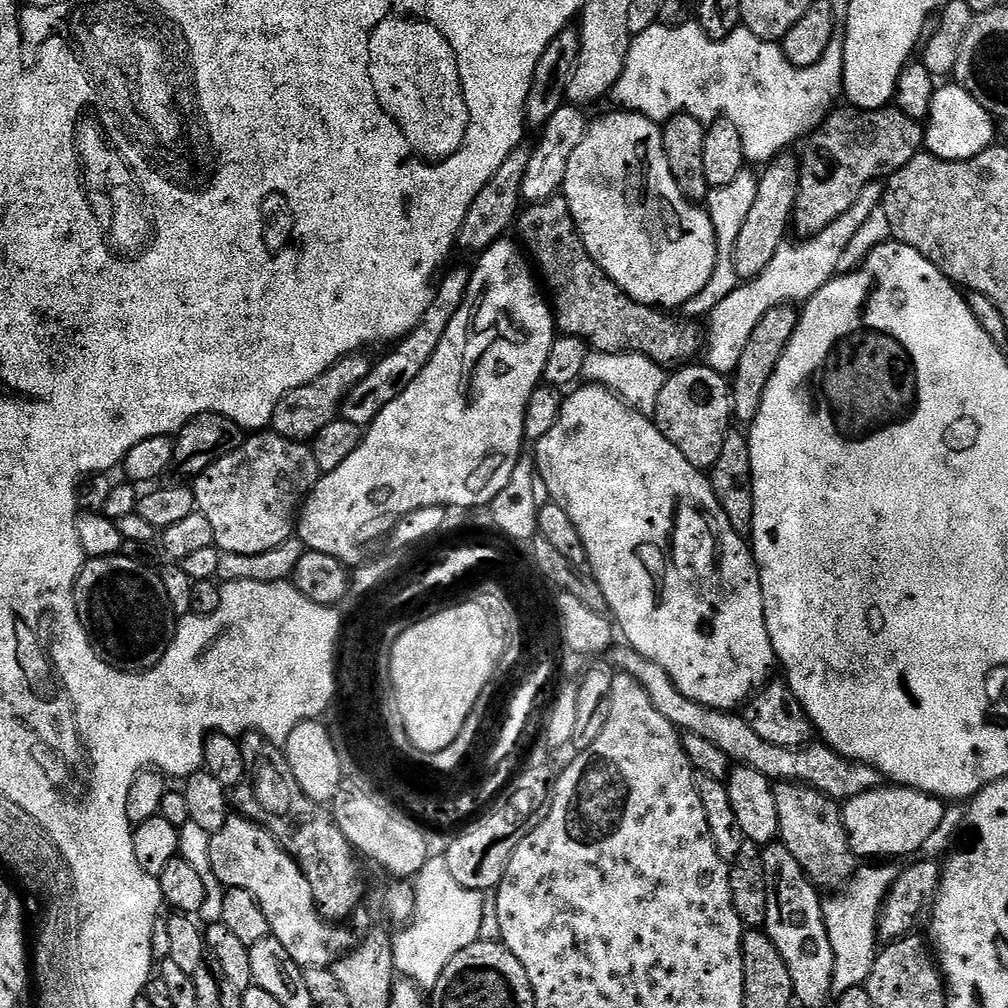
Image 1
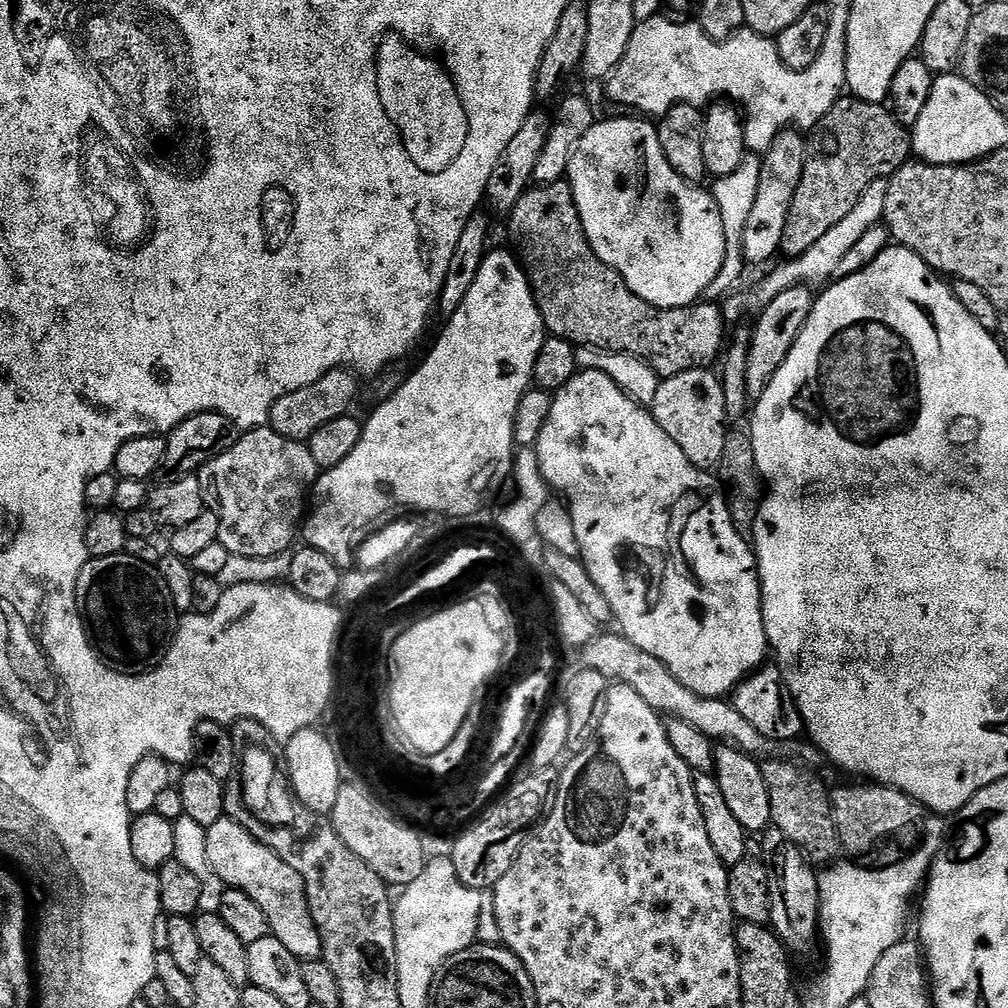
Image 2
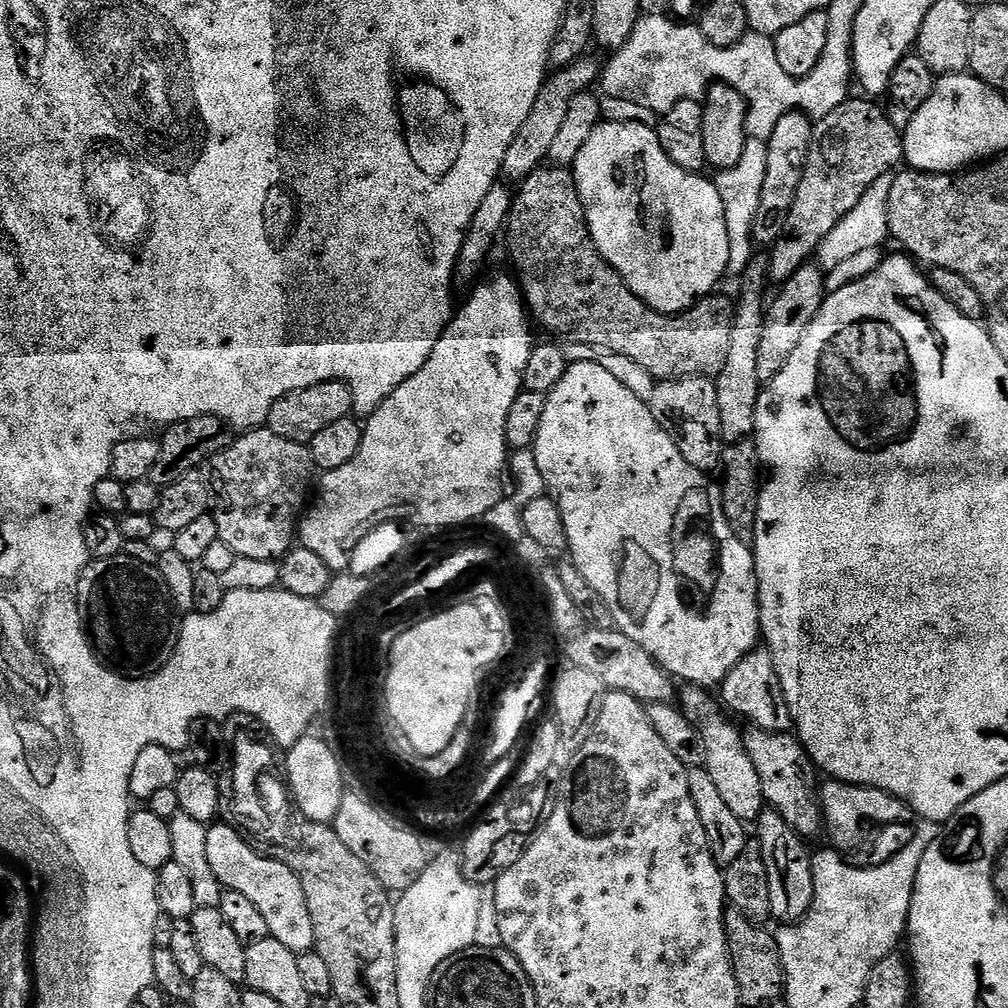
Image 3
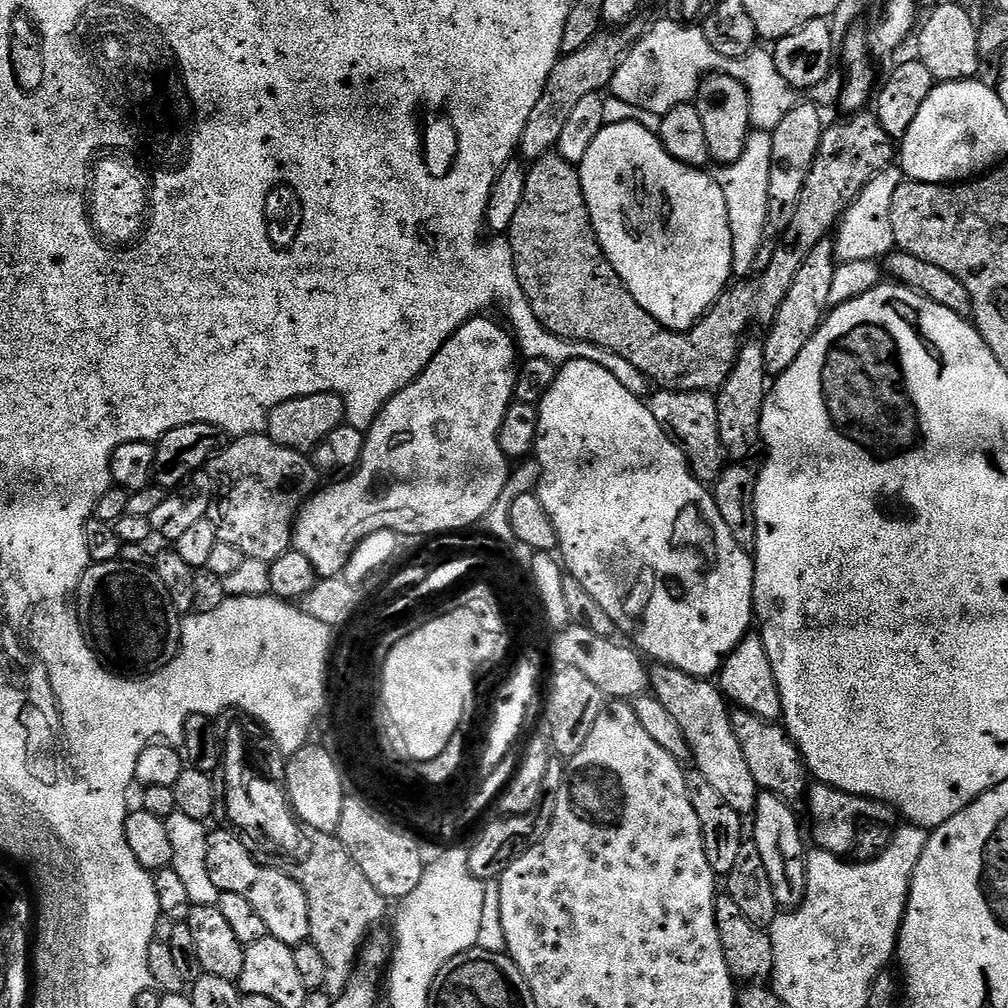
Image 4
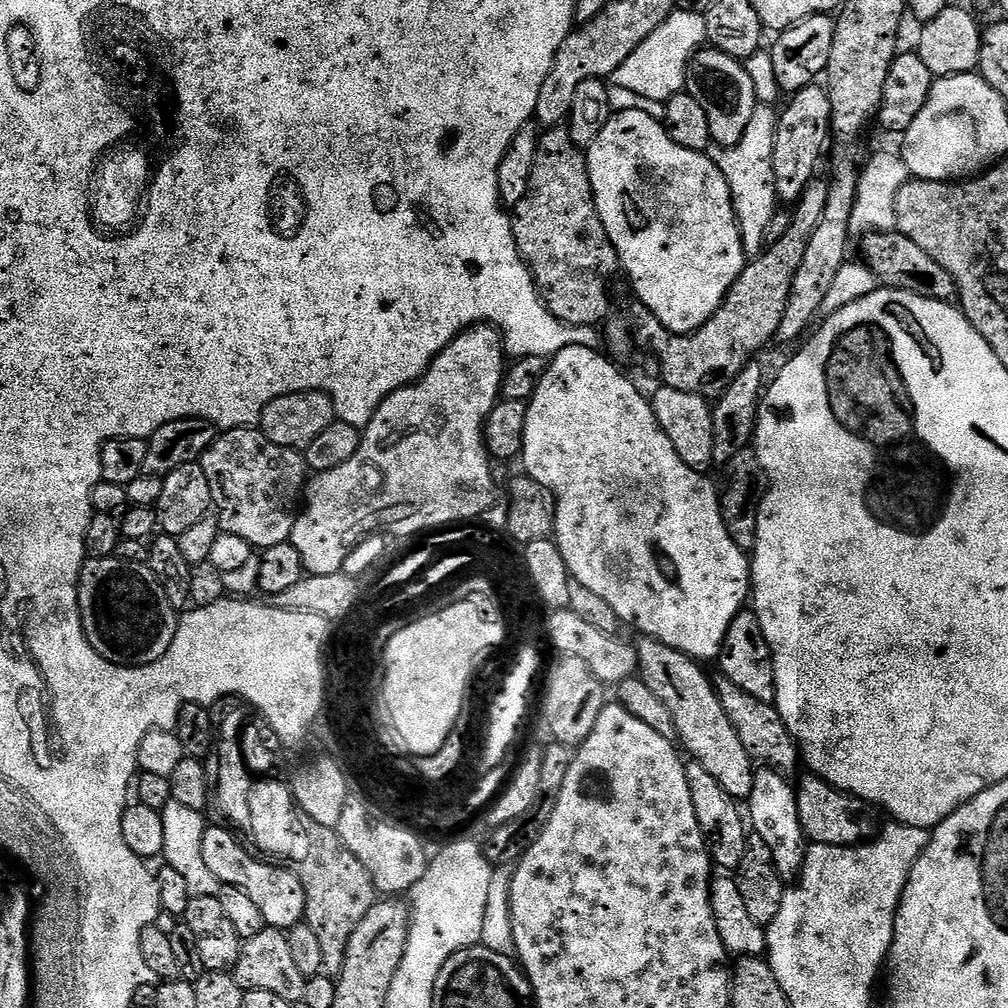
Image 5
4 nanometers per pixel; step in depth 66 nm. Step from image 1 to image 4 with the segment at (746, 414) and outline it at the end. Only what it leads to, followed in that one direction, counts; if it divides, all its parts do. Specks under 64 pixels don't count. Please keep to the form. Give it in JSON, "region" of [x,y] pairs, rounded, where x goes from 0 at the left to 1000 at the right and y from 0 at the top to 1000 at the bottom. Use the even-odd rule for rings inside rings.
{"region":[[[818,236],[804,248],[800,260],[792,267],[792,273],[784,284],[784,292],[776,296],[776,304],[772,304],[772,312],[761,322],[762,334],[757,334],[756,340],[759,347],[759,363],[766,371],[773,371],[786,362],[788,355],[800,347],[800,339],[808,335],[808,331],[813,326],[813,321],[823,309],[823,287],[827,281],[827,272],[831,265],[831,259],[824,237]]]}

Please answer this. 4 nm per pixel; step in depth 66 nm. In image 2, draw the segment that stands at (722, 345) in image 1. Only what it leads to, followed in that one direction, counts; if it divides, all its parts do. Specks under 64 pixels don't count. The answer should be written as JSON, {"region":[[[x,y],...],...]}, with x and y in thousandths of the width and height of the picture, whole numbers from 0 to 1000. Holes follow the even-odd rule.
{"region":[[[869,179],[859,188],[859,192],[855,192],[855,196],[851,200],[851,204],[847,204],[847,208],[843,208],[843,212],[839,216],[835,216],[835,220],[831,220],[831,224],[827,224],[823,228],[819,228],[819,232],[815,232],[815,236],[812,236],[812,240],[800,252],[789,256],[779,257],[779,262],[771,261],[766,271],[751,284],[746,290],[746,298],[742,294],[730,294],[721,303],[717,303],[719,318],[734,317],[738,313],[738,309],[747,302],[750,308],[760,305],[764,300],[768,300],[768,296],[772,296],[772,292],[776,292],[785,286],[793,286],[795,284],[811,284],[816,283],[818,280],[824,279],[829,274],[831,263],[835,261],[835,256],[839,256],[839,252],[843,252],[843,248],[847,248],[847,244],[851,244],[851,240],[864,226],[870,225],[877,217],[877,205],[879,204],[879,192],[881,191],[881,179]]]}

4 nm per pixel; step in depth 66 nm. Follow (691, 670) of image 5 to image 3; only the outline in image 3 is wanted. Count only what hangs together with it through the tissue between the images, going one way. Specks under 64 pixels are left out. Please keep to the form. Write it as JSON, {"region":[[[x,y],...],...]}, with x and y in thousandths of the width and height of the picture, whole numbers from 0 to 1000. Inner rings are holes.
{"region":[[[693,681],[676,682],[673,687],[673,701],[683,711],[684,716],[693,722],[700,736],[702,745],[700,761],[704,772],[708,772],[708,780],[712,780],[712,785],[719,793],[720,800],[724,800],[724,804],[732,808],[732,812],[736,814],[753,814],[754,807],[759,805],[760,795],[756,788],[756,776],[752,772],[752,764],[748,764],[748,756],[744,756],[744,748],[738,742],[735,723],[730,723],[724,715],[718,714],[719,707],[711,691],[706,689],[703,684]]]}

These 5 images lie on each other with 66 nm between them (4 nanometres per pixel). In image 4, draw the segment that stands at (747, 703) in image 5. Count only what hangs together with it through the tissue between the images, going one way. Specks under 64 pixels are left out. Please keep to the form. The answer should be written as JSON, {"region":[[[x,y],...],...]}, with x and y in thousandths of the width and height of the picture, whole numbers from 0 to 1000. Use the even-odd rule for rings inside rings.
{"region":[[[734,704],[727,709],[726,718],[730,722],[736,748],[740,748],[740,754],[744,756],[751,779],[755,783],[777,790],[783,796],[790,796],[793,790],[795,793],[804,781],[804,774],[800,769],[798,749],[794,747],[794,741],[783,730],[777,717],[758,714],[747,706]]]}

